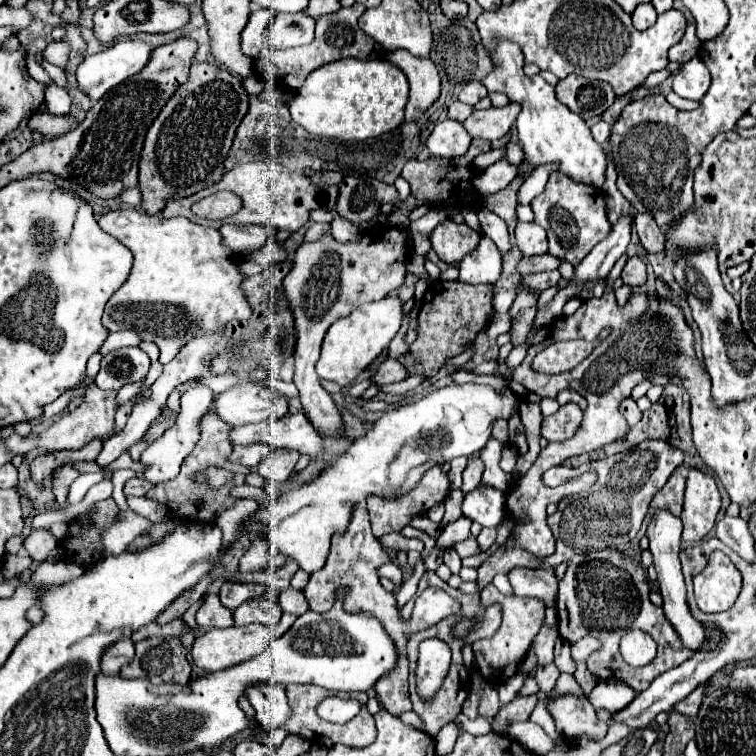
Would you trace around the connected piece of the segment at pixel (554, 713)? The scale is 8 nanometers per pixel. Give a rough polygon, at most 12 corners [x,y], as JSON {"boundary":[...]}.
{"boundary":[[585,695],[547,703],[559,735],[601,739],[607,725]]}

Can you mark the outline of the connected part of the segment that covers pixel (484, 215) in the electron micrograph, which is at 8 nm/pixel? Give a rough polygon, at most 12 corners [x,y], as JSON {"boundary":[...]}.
{"boundary":[[479,211],[483,235],[505,255],[511,249],[507,223],[495,213]]}

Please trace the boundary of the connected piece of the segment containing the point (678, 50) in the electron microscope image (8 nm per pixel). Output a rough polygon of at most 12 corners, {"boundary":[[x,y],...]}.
{"boundary":[[689,23],[683,39],[669,49],[669,61],[689,61],[701,41]]}

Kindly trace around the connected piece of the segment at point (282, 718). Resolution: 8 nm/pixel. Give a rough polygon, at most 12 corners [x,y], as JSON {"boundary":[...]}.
{"boundary":[[253,685],[247,699],[263,731],[291,715],[283,685]]}

